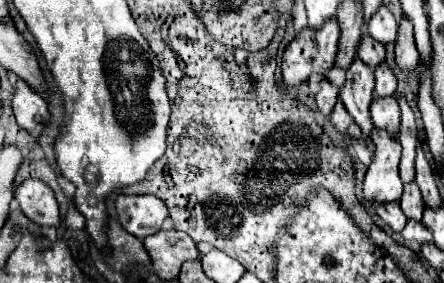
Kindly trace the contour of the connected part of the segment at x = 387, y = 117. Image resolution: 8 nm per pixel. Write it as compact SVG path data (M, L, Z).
M383 96L383 100L371 102L371 120L377 128L385 128L391 136L399 132L399 104L395 96Z

